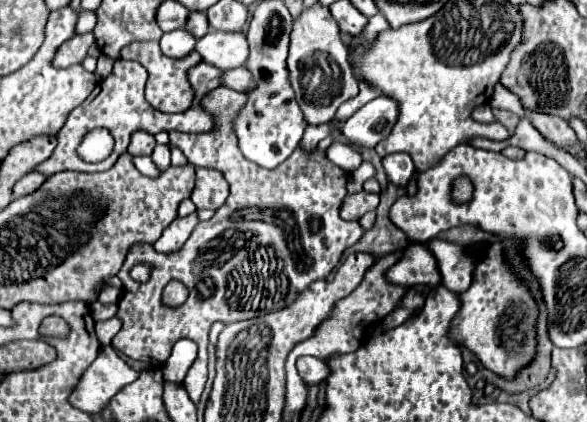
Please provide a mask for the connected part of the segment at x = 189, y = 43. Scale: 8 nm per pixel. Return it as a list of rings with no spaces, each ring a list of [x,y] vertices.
[[[173,30],[163,34],[161,50],[171,58],[185,58],[195,48],[195,38],[187,30]]]

